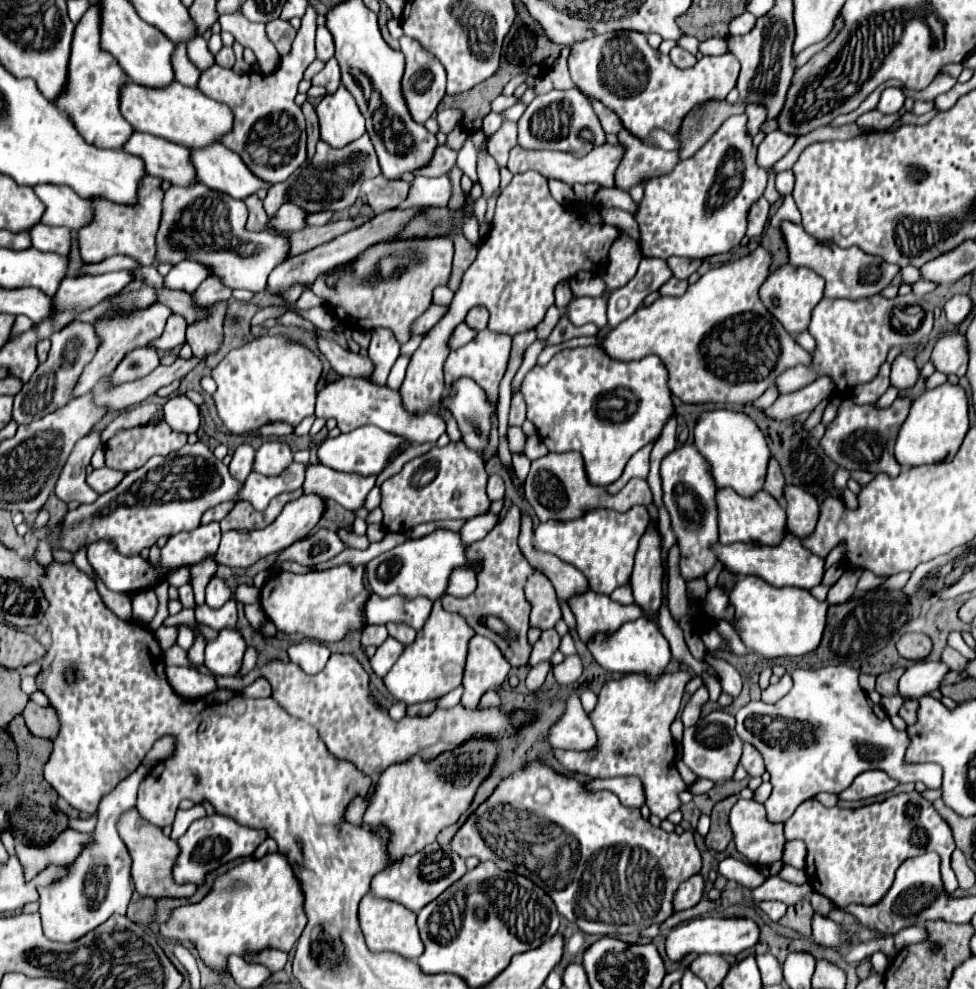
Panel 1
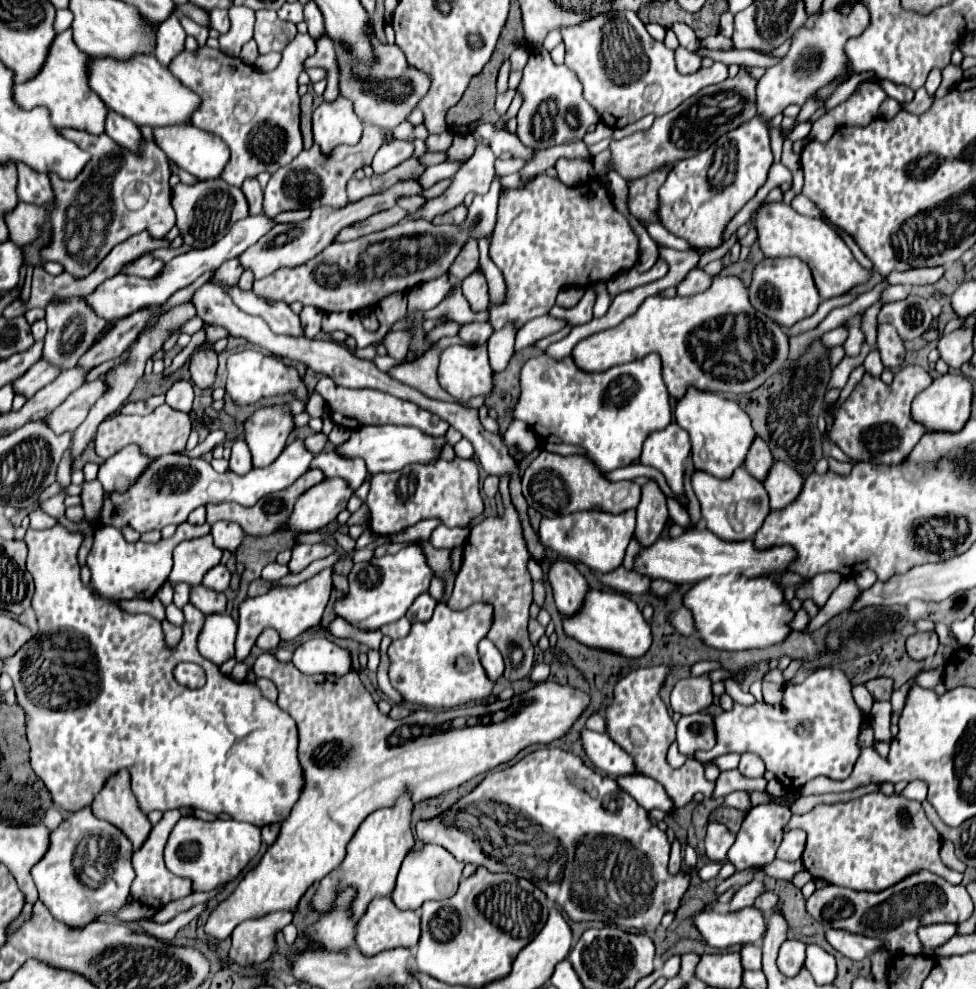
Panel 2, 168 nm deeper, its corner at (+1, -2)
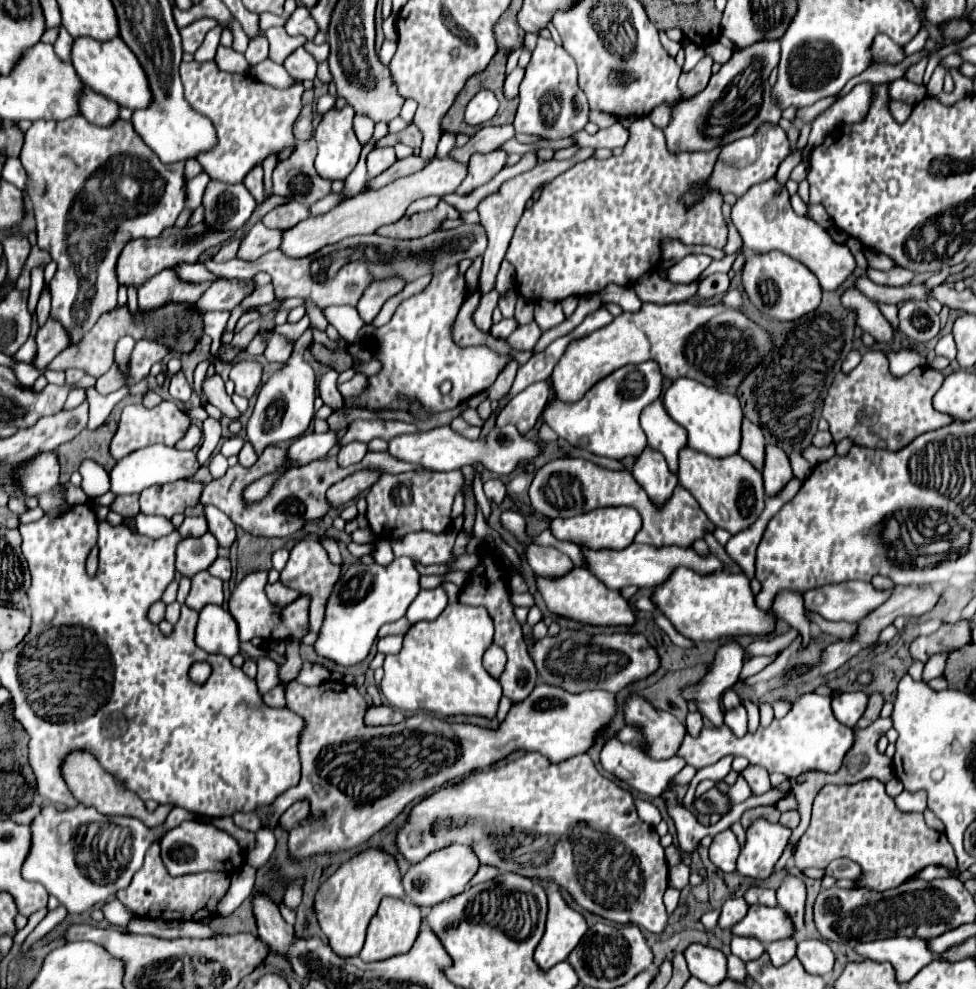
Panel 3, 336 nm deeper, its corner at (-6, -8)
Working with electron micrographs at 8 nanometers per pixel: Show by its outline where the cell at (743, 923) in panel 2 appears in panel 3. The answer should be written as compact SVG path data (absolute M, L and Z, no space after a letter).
M750 906L748 914L732 926L732 936L748 936L756 938L762 944L770 944L782 938L790 938L794 934L794 926L790 918L786 918L784 910L766 908L766 906Z

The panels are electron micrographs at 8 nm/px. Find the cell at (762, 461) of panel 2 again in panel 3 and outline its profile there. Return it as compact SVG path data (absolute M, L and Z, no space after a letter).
M746 418L742 424L742 450L738 454L744 460L748 460L756 470L762 470L764 454L766 454L766 440L764 440L762 430Z

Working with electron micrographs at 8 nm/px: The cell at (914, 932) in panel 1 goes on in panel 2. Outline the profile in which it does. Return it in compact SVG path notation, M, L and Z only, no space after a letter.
M931 924L919 928L919 938L923 944L923 952L927 952L929 958L935 956L935 950L943 946L949 938L957 934L957 924Z

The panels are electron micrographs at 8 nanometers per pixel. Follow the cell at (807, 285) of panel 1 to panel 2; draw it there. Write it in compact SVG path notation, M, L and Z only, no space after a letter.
M763 258L753 268L753 278L749 284L749 300L755 306L755 310L763 312L765 316L783 326L793 326L797 320L811 316L821 302L819 292L813 284L811 270L799 258Z

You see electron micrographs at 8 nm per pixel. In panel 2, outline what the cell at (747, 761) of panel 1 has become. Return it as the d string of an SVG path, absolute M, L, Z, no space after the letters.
M743 754L737 770L739 770L743 776L747 776L747 778L761 778L763 772L765 772L765 764L763 764L763 760L761 760L759 756L755 756L755 754Z

